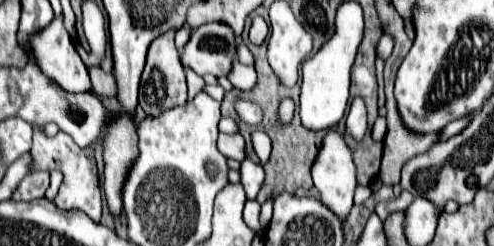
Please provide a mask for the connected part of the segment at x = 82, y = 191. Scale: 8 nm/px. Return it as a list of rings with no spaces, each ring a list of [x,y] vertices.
[[[39,128],[33,132],[33,170],[59,170],[63,174],[61,188],[55,196],[55,204],[61,210],[81,210],[85,212],[93,222],[101,220],[103,210],[103,196],[99,190],[99,174],[97,174],[97,162],[91,148],[79,148],[69,134],[57,134],[55,138],[47,138]]]

